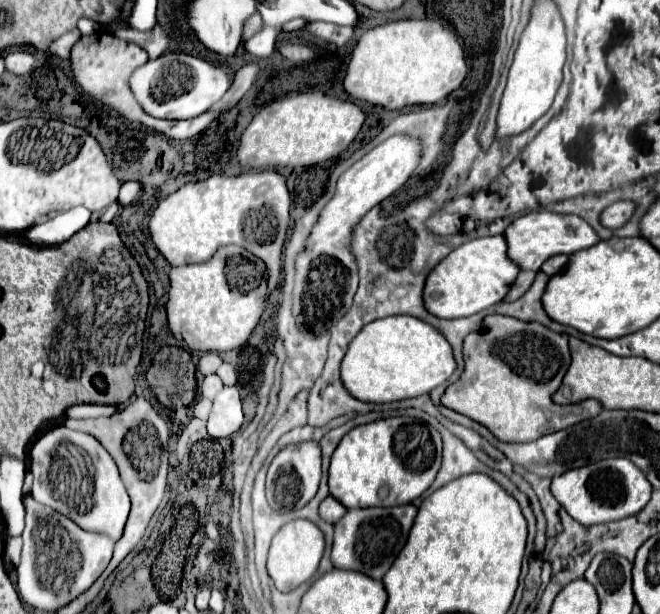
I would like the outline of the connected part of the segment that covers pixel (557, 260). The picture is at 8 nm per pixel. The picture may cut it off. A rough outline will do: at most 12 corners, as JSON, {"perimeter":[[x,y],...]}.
{"perimeter":[[554,255],[542,265],[548,277],[560,273],[568,255]]}

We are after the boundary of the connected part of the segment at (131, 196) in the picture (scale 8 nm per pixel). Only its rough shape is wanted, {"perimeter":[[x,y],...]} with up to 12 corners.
{"perimeter":[[138,181],[122,183],[118,203],[128,207],[140,197]]}

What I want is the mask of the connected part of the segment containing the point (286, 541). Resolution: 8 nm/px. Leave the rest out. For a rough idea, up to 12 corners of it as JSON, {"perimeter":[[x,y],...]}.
{"perimeter":[[296,519],[274,535],[268,575],[290,591],[318,569],[326,547],[312,521]]}

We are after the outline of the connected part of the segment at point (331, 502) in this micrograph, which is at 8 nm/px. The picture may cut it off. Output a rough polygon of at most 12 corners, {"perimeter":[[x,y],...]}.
{"perimeter":[[332,495],[320,503],[320,517],[338,523],[346,507]]}

